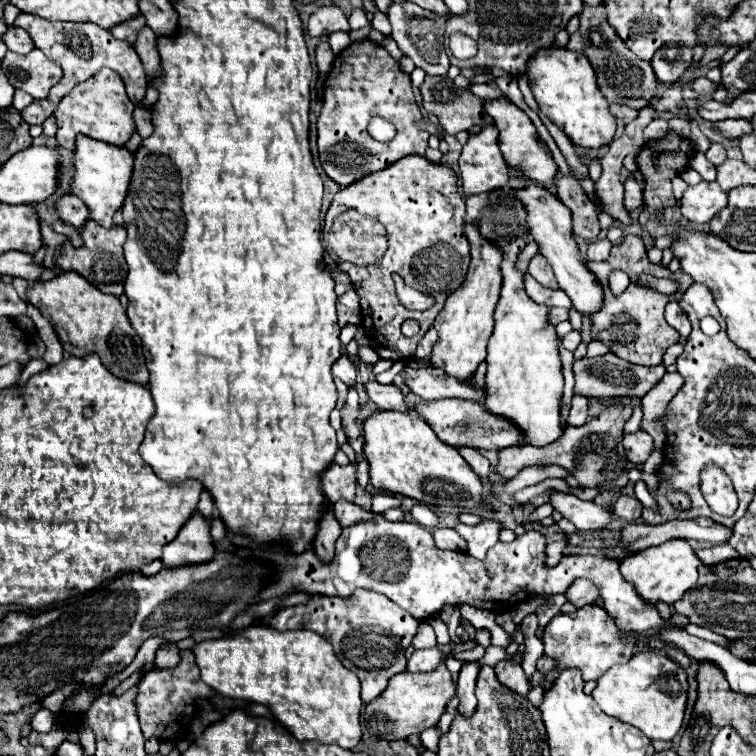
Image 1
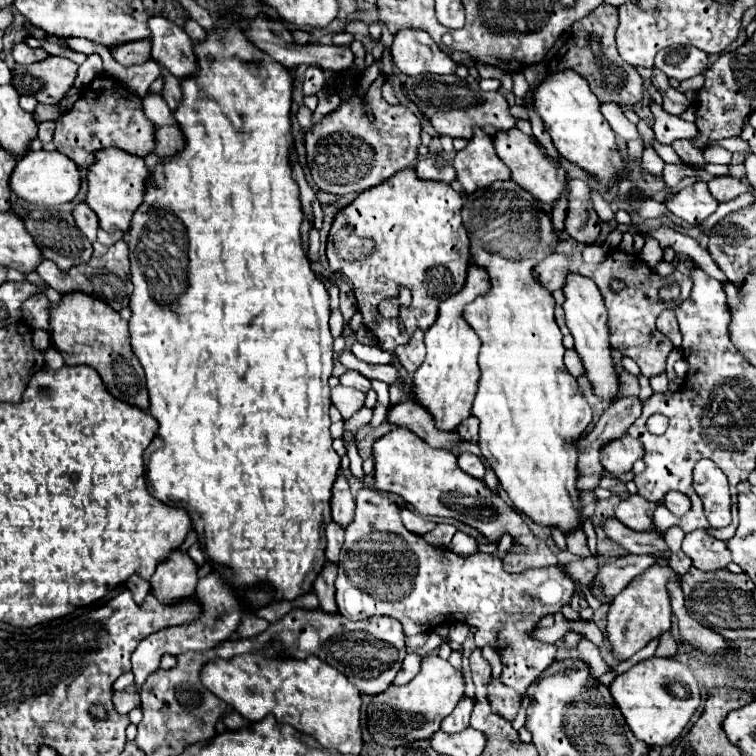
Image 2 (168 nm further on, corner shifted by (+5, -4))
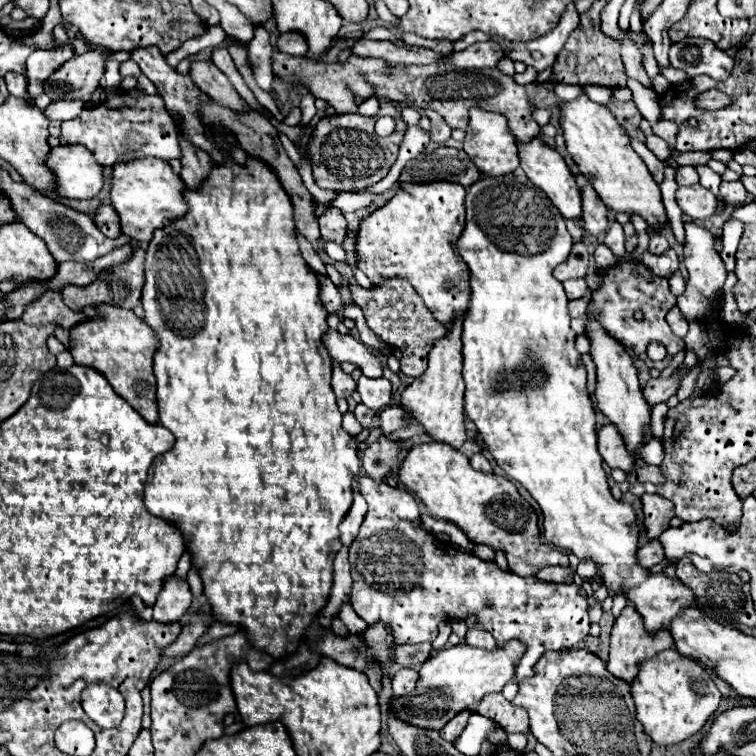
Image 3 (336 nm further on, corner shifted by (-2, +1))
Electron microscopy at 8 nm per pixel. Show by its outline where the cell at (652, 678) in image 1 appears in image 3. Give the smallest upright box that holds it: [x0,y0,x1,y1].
[632,649,720,745]

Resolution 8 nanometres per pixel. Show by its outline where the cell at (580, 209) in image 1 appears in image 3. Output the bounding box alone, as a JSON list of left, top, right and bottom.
[582,183,608,235]

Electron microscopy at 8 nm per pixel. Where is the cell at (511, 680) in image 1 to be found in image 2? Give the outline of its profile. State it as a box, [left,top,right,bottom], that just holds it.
[487,678,521,720]

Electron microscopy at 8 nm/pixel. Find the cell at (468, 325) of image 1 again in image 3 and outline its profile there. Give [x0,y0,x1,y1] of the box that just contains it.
[400,319,466,449]

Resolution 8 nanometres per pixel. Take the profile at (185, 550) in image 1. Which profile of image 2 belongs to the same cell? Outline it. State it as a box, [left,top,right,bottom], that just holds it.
[151,550,199,604]

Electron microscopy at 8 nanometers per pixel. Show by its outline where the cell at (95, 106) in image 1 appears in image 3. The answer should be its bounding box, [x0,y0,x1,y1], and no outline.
[62,93,180,167]

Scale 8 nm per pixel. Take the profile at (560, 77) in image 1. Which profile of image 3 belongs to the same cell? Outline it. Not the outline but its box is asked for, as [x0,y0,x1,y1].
[560,95,668,229]

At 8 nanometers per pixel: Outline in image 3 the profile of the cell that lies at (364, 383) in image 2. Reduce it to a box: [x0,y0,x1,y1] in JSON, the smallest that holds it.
[358,377,392,411]

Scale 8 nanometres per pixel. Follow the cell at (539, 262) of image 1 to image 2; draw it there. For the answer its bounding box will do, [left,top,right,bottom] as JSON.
[535,254,569,292]

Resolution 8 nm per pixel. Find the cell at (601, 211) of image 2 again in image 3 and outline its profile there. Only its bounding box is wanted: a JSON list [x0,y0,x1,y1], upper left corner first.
[604,223,624,257]

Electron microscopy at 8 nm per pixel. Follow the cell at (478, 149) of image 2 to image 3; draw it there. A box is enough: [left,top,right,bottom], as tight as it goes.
[464,109,518,175]

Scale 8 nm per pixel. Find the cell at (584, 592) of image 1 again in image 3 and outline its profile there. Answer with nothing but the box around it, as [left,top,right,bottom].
[638,539,664,567]

